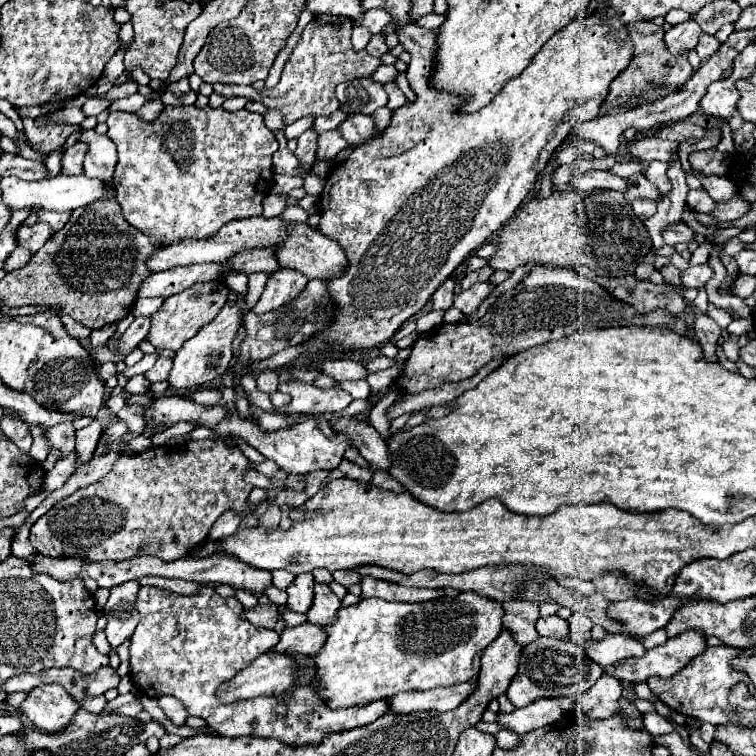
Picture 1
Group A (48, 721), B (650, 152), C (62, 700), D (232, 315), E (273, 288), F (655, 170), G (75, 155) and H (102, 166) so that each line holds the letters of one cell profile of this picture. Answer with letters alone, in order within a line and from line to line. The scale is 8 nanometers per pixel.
A C
B
D
E
F
G
H

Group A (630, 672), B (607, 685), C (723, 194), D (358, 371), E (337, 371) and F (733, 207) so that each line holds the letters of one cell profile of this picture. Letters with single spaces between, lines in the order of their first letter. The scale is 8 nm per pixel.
A
B
C
D E
F

